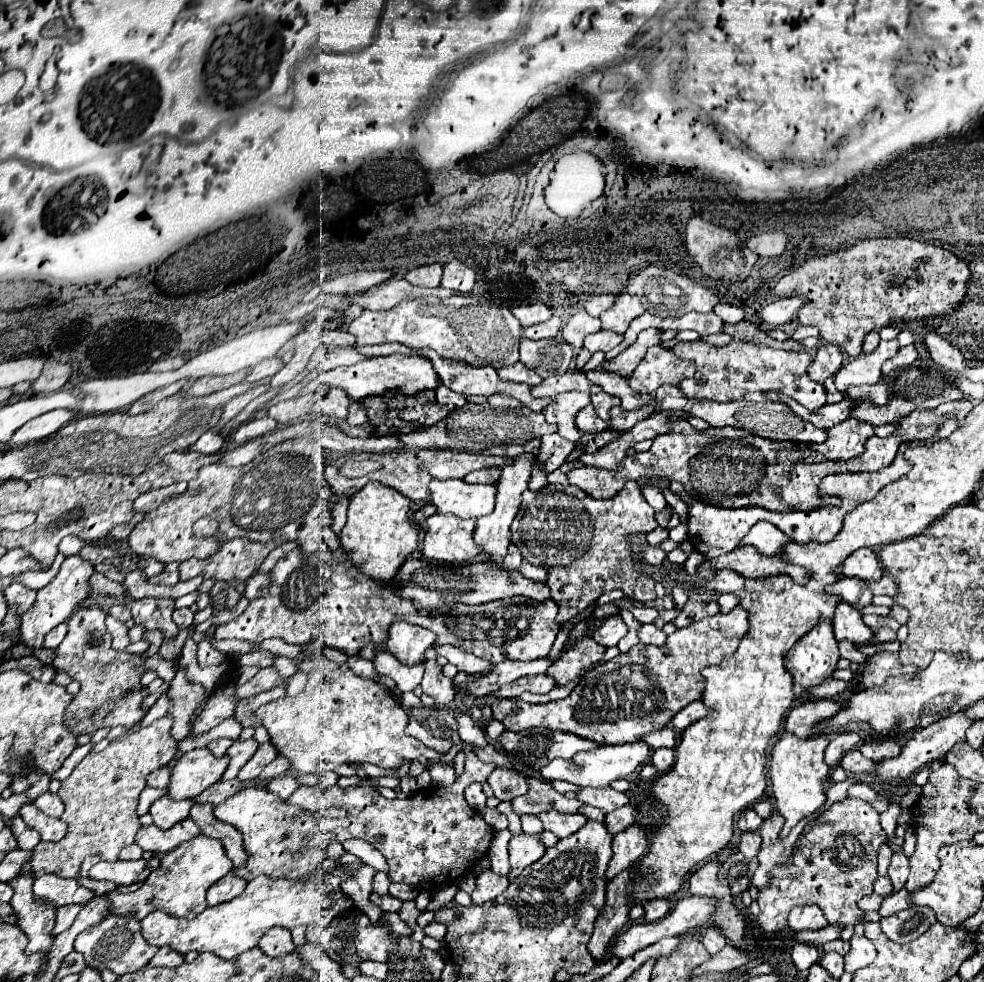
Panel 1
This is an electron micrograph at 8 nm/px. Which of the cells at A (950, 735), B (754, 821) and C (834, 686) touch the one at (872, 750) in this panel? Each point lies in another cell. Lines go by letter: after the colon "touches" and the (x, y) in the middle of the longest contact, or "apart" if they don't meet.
A: touches (892, 757)
B: apart
C: apart

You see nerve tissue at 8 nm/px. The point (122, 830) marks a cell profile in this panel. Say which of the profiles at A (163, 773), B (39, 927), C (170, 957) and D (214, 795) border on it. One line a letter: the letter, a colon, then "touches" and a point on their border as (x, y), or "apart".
A: touches (153, 771)
B: touches (31, 869)
C: apart
D: apart

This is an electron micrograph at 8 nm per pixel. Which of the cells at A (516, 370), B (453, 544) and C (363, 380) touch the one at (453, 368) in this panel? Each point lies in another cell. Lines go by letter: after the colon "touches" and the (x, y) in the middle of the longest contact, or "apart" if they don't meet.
A: touches (510, 380)
B: apart
C: touches (434, 369)

